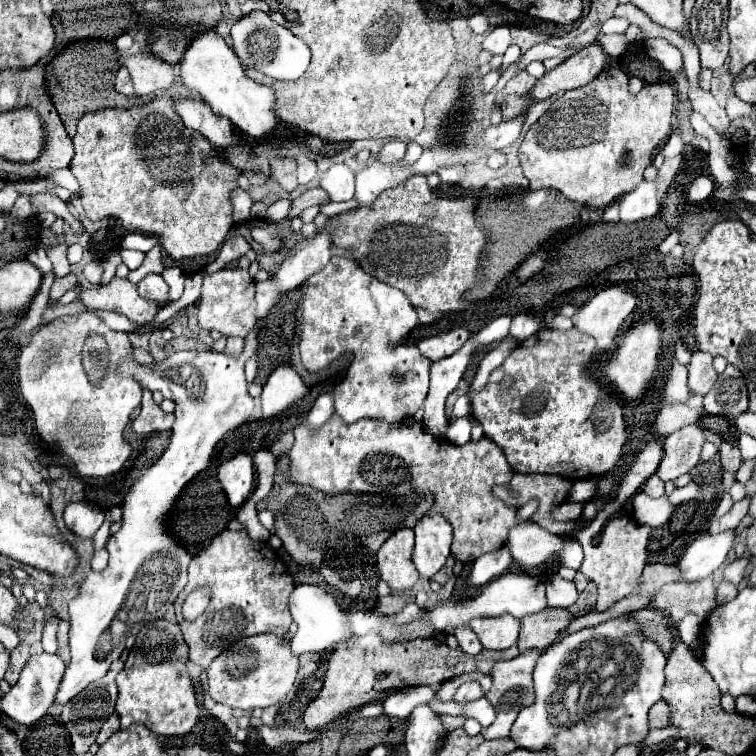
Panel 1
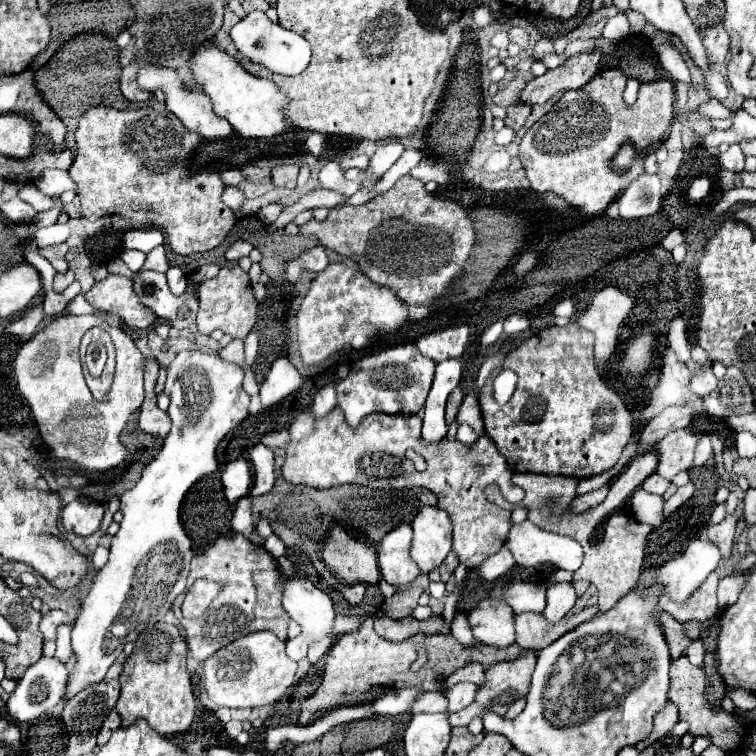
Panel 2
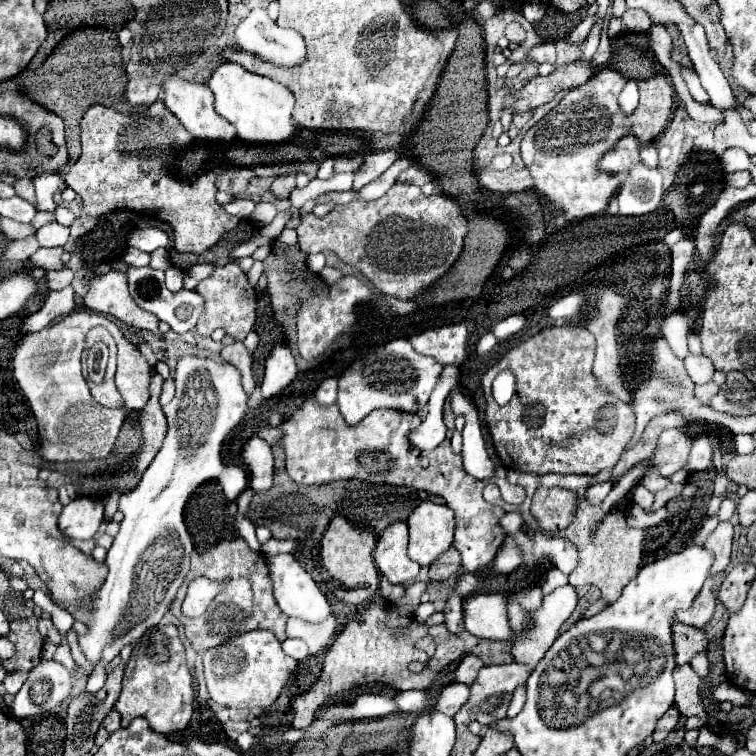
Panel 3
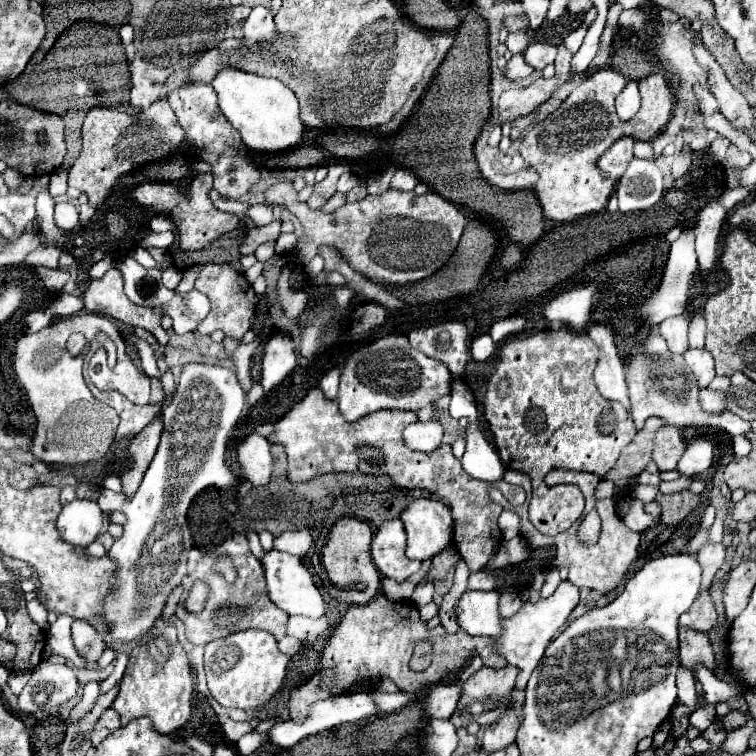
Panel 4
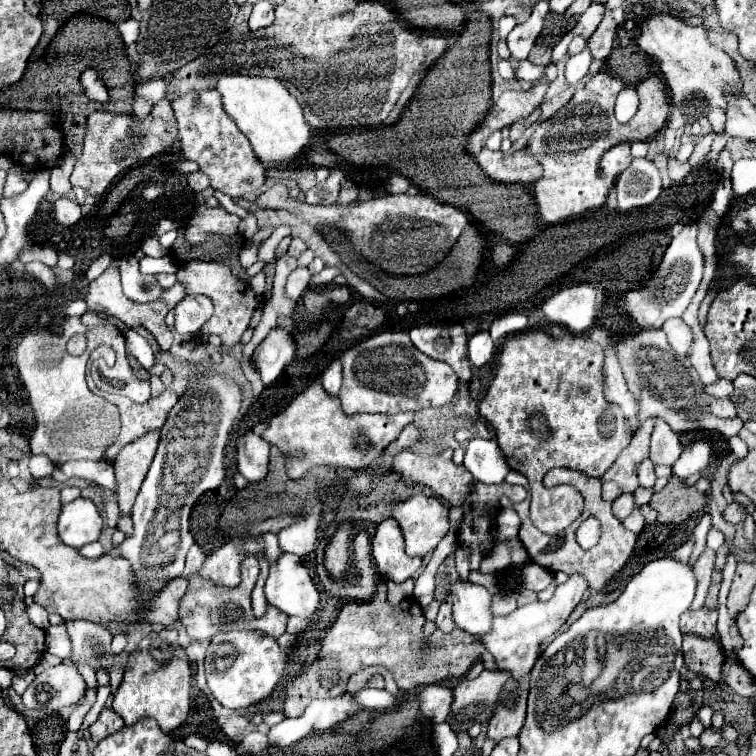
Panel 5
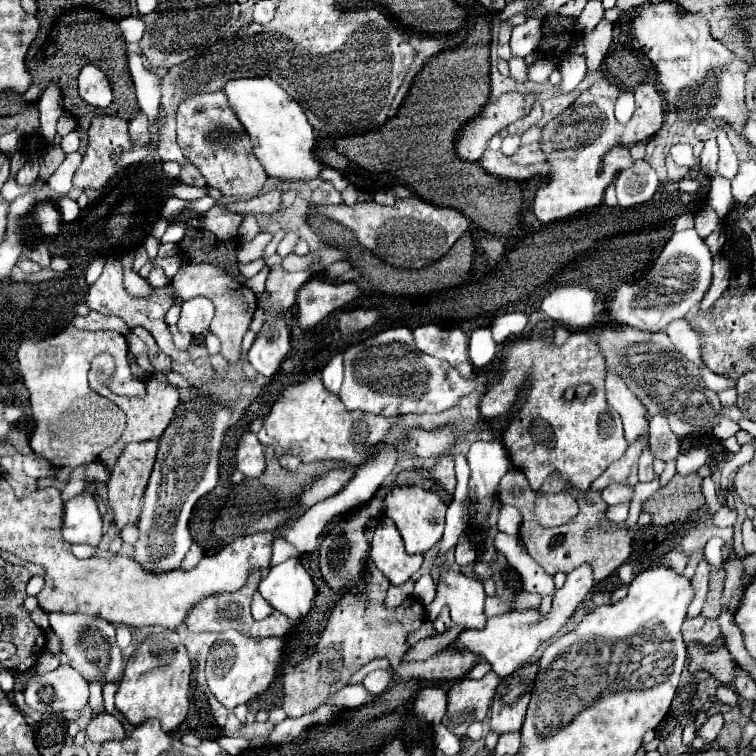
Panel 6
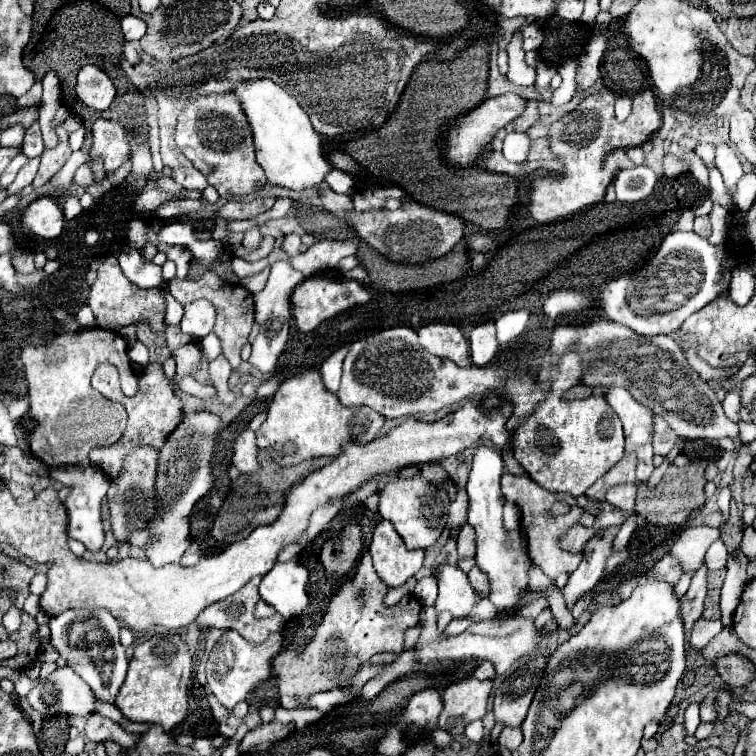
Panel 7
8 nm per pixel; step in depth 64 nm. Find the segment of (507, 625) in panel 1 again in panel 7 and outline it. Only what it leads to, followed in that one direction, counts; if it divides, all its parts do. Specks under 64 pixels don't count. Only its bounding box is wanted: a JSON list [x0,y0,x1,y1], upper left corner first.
[434,564,482,618]

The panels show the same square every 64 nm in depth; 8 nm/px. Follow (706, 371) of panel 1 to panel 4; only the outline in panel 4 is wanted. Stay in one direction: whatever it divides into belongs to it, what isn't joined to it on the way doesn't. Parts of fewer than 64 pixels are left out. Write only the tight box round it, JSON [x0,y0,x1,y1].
[698,388,726,412]

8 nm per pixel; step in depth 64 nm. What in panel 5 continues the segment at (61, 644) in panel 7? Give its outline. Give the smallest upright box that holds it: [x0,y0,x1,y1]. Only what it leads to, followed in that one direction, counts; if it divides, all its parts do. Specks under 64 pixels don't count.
[50,614,114,670]

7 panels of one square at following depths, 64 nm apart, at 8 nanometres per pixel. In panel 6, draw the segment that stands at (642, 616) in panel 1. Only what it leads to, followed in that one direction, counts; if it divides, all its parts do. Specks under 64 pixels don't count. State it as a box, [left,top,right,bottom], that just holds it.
[688,644,736,686]

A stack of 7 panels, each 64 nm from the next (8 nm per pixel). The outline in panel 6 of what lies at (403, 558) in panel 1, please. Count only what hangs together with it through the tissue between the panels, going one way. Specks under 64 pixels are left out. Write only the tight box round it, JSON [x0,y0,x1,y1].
[370,518,422,586]

